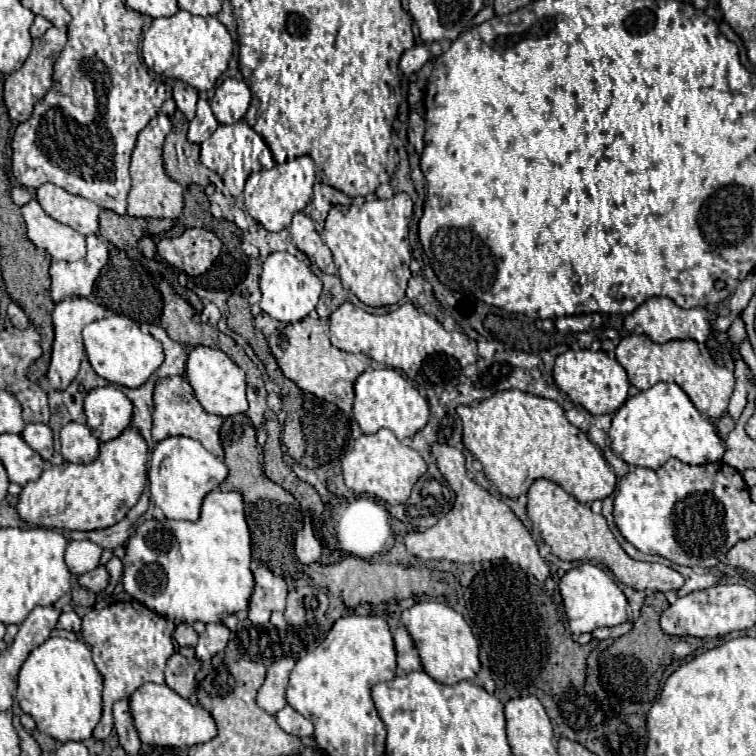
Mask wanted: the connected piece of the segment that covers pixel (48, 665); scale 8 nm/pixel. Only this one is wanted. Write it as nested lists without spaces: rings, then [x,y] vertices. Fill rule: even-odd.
[[[50,637],[48,641],[44,641],[40,647],[36,647],[28,655],[28,659],[24,661],[24,665],[20,669],[16,699],[20,703],[20,709],[36,721],[38,731],[54,737],[56,741],[66,743],[66,741],[90,739],[92,731],[98,725],[100,715],[102,715],[102,675],[92,661],[90,647],[80,639],[70,641],[64,637]]]

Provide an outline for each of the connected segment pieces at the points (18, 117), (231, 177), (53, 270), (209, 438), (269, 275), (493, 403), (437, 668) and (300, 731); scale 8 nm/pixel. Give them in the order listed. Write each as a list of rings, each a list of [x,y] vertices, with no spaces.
[[[50,27],[42,37],[34,39],[34,47],[32,47],[28,59],[24,61],[24,65],[6,77],[6,81],[4,81],[4,103],[8,107],[12,121],[16,121],[16,123],[28,121],[34,105],[48,93],[48,89],[52,85],[52,63],[54,63],[56,55],[64,49],[64,45],[66,45],[66,33],[56,29],[56,27]]]
[[[238,121],[234,125],[220,125],[214,135],[210,136],[210,145],[205,145],[205,141],[200,145],[200,161],[222,177],[232,197],[238,197],[244,191],[250,173],[271,169],[275,165],[270,149],[246,121]]]
[[[86,235],[88,253],[76,263],[54,261],[50,265],[50,297],[54,303],[60,303],[70,297],[88,297],[94,289],[94,281],[100,275],[100,269],[108,261],[108,243],[98,235]]]
[[[166,377],[166,379],[158,379],[154,385],[154,411],[152,411],[152,419],[154,419],[154,427],[152,427],[152,437],[154,441],[162,441],[166,437],[172,435],[186,435],[192,439],[198,439],[212,455],[216,457],[224,457],[224,451],[220,447],[220,417],[216,415],[208,415],[202,405],[198,403],[198,399],[194,397],[194,391],[190,387],[190,383],[180,377]]]
[[[270,253],[264,261],[262,275],[260,275],[260,291],[262,291],[262,301],[260,307],[264,313],[268,313],[276,321],[284,323],[294,323],[304,319],[310,311],[314,311],[320,291],[322,291],[322,281],[310,271],[308,263],[298,261],[290,253]]]
[[[508,389],[494,393],[476,407],[460,405],[456,411],[464,425],[464,447],[482,463],[492,488],[487,490],[490,493],[498,487],[504,497],[516,499],[540,477],[558,483],[566,493],[586,505],[614,491],[616,475],[604,455],[590,443],[584,431],[566,419],[564,409],[556,401]]]
[[[422,601],[402,611],[400,617],[406,631],[412,635],[412,641],[416,643],[420,663],[424,671],[438,683],[454,685],[462,679],[474,679],[480,661],[478,661],[478,641],[474,639],[468,623],[460,613],[456,613],[452,607],[438,603],[438,601]]]
[[[290,705],[280,709],[276,713],[276,719],[278,719],[278,725],[290,735],[296,735],[296,737],[312,737],[314,735],[314,725],[304,715],[294,711]]]

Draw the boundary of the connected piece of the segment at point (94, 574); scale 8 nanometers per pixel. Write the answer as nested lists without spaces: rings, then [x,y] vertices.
[[[96,567],[94,571],[80,575],[78,577],[78,585],[84,587],[84,589],[90,589],[94,593],[104,591],[106,585],[108,585],[108,571],[106,571],[106,567]]]

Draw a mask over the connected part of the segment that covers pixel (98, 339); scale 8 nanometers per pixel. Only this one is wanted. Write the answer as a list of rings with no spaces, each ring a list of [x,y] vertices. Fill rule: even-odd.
[[[110,315],[90,323],[82,331],[82,339],[92,369],[116,385],[140,387],[164,361],[162,345],[150,333],[143,332],[137,321],[128,319],[126,315]]]

